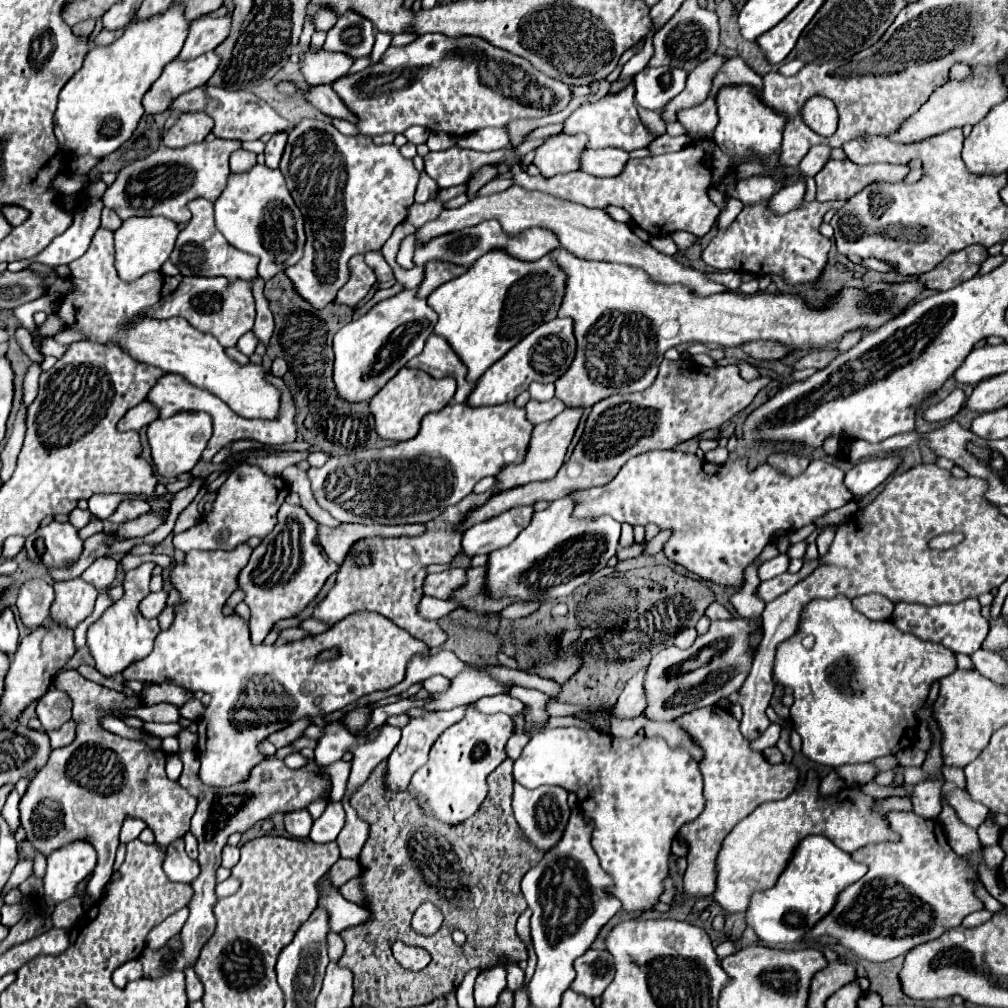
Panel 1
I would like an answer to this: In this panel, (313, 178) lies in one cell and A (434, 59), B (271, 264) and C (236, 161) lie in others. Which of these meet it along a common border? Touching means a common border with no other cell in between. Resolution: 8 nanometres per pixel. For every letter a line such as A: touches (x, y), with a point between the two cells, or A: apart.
A: touches (366, 135)
B: touches (301, 215)
C: apart

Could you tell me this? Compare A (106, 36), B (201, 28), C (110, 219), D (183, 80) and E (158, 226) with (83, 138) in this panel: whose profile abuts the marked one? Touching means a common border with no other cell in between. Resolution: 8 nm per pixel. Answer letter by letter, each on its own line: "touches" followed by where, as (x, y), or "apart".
A: touches (111, 43)
B: touches (184, 41)
C: apart
D: touches (152, 83)
E: apart

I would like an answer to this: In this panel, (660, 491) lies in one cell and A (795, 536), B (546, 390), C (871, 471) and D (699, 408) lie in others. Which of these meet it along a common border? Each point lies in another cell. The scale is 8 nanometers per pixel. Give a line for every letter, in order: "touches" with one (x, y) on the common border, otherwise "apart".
A: touches (801, 527)
B: apart
C: touches (847, 488)
D: touches (621, 468)

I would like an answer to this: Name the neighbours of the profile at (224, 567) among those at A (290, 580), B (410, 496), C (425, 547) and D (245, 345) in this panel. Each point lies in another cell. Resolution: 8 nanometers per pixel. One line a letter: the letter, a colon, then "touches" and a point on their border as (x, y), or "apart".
A: touches (241, 569)
B: apart
C: touches (387, 619)
D: apart

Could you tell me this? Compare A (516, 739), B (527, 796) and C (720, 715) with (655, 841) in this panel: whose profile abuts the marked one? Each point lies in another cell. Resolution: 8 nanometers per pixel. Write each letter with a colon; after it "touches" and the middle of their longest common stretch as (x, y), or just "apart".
A: touches (522, 749)
B: touches (542, 785)
C: touches (703, 799)

